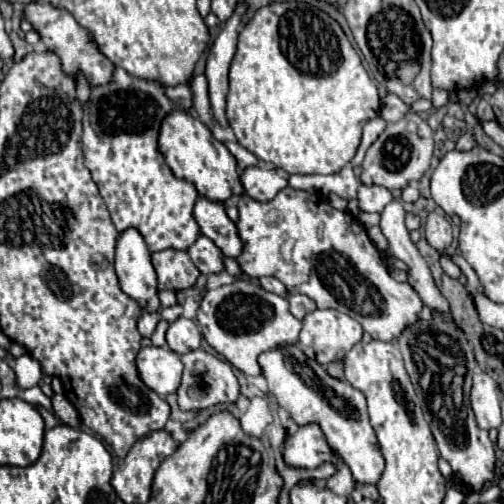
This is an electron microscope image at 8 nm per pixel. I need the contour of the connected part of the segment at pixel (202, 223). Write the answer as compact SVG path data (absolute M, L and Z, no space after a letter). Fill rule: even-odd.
M199 198L195 204L195 220L201 234L209 236L225 256L237 258L243 252L243 240L239 238L235 222L229 220L223 204L213 204L209 198Z

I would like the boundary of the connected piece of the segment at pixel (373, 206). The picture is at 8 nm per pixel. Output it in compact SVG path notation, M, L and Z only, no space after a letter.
M359 186L359 208L363 212L383 212L383 208L393 200L393 194L383 186Z

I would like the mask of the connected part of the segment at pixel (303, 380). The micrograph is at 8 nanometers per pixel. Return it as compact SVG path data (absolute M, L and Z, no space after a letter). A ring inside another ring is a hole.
M285 346L285 348L279 348L279 350L267 350L259 356L259 366L261 366L261 374L263 378L267 380L267 388L269 388L269 394L273 394L275 402L279 408L287 410L289 416L297 422L297 426L305 426L305 424L319 424L331 450L343 458L343 462L349 466L351 474L353 474L353 480L359 482L359 484L377 484L377 480L381 478L381 472L385 468L385 460L381 456L381 450L379 450L379 444L377 444L377 438L375 438L375 430L371 430L371 424L369 424L369 416L367 416L367 404L365 404L365 398L359 390L355 390L347 380L339 380L339 378L331 378L325 368L307 358L297 346Z

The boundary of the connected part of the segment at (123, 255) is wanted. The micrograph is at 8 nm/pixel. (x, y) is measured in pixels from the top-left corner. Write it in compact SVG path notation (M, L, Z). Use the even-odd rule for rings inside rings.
M135 228L119 234L115 246L115 272L123 292L139 302L143 312L159 310L157 276L151 264L151 252Z

